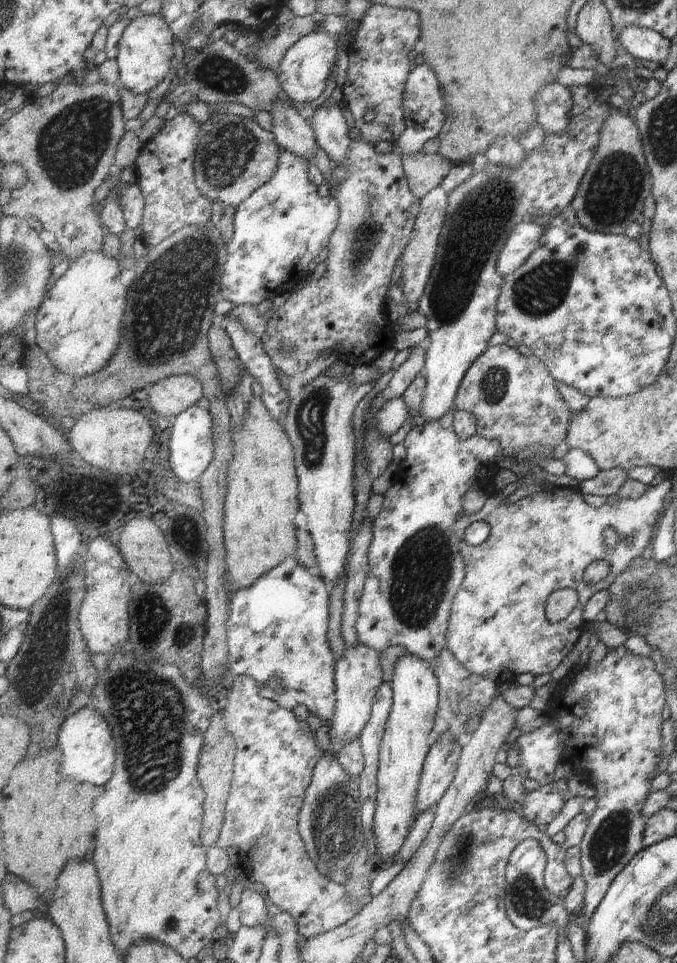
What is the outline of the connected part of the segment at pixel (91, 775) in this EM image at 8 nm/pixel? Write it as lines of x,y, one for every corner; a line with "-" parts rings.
94,707
81,708
65,721
59,736
59,748
67,780
75,780
79,784
89,782
95,786
105,786
111,780
115,764
115,740
111,736
111,726

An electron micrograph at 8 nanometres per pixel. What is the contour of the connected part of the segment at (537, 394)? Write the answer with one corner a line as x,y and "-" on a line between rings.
507,344
490,346
472,367
460,384
456,393
454,410
464,410
476,416
477,432
487,440
499,443
506,450
505,455
516,457
517,452
525,448
557,448
565,438
568,438
572,410
543,360
535,354
532,357
523,356
517,349

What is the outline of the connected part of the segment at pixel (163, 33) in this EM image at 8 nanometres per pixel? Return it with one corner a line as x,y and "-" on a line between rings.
148,14
133,19
119,43
120,49
116,58
121,82
135,94
151,92
157,84
165,80
171,60
179,58
174,51
177,45
172,29
163,15

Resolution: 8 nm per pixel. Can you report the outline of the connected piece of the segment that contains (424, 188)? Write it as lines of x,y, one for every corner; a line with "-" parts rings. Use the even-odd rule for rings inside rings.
422,151
413,156
401,154
401,158
411,192
419,199
437,186
441,186
453,164
449,158
445,158
439,152
426,154

